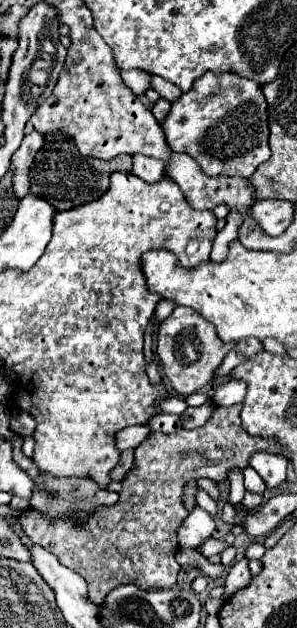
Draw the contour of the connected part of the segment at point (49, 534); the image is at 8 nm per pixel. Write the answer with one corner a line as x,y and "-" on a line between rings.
241,404
233,406
219,406
213,416
207,420
205,426
195,430
179,430
177,434
163,434
163,432
151,432
137,448
135,448
135,464
127,472
127,476
121,480
121,492
119,502
113,506
97,506
87,520
79,522
77,516
61,516
55,520
49,520
45,514
37,510
25,510
19,516
19,524
29,540
41,544
49,552
53,552
59,562
79,576
83,576
89,584
89,600
95,604
101,604
105,596
119,584
133,582
135,586
143,590
159,590
159,588
171,588
177,582
179,564
175,560
179,542
177,542
177,530
187,518
187,508
183,506
181,492
183,484
197,478
211,478
215,482
227,480
227,470
237,466
245,468
247,460
253,452
265,450
265,452
279,452
277,444
267,438
249,436
241,426

